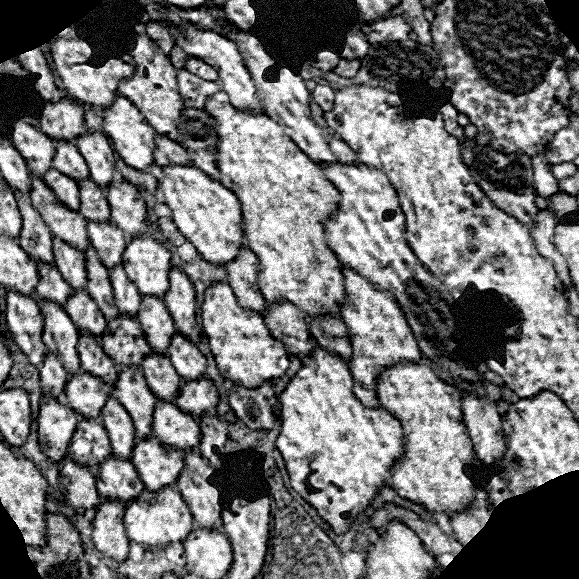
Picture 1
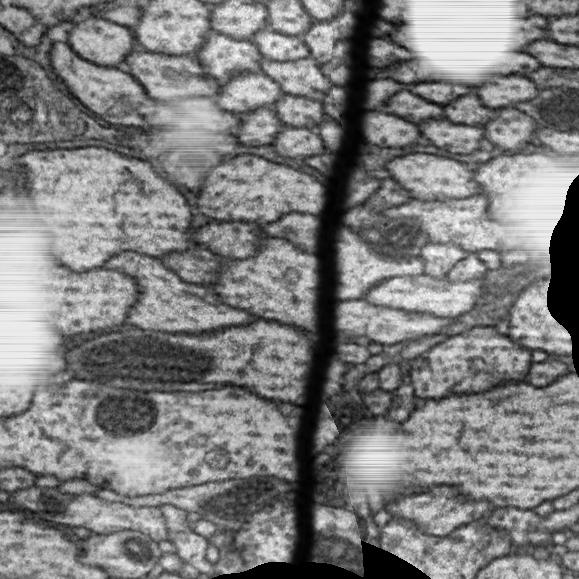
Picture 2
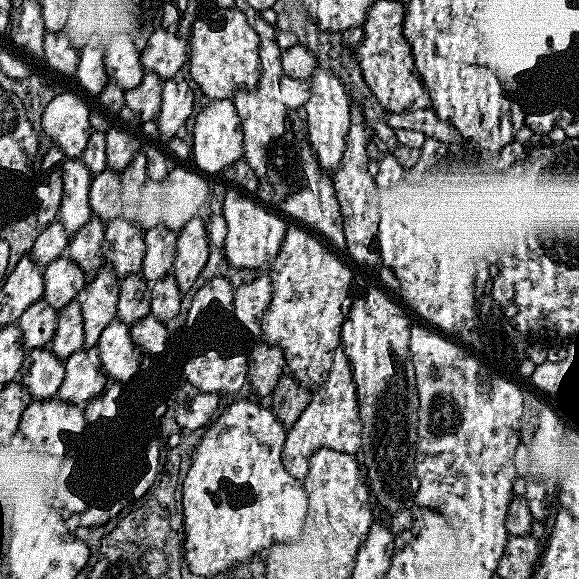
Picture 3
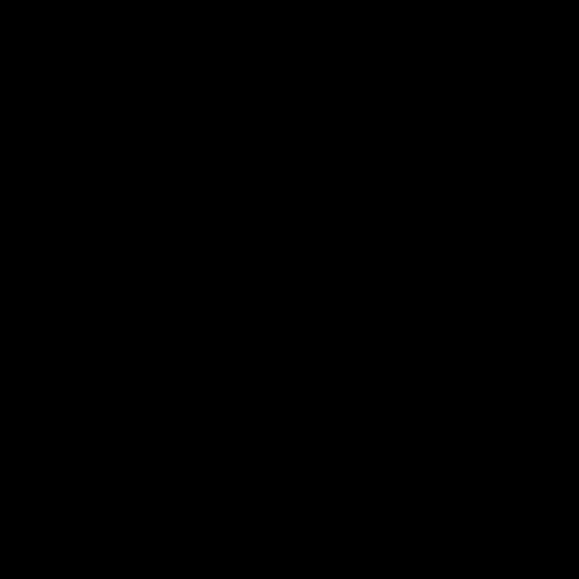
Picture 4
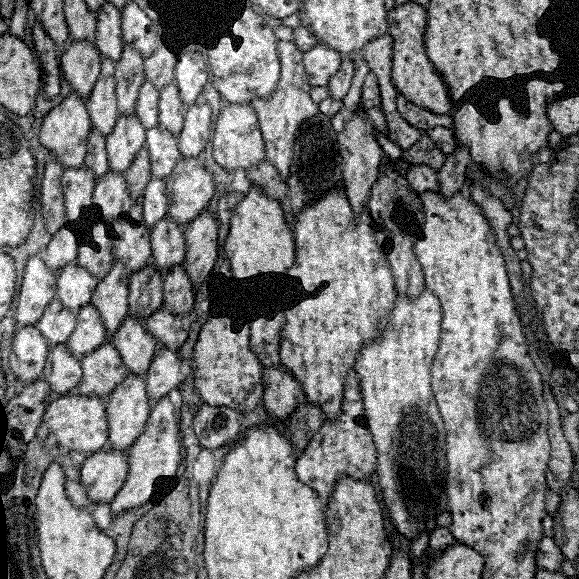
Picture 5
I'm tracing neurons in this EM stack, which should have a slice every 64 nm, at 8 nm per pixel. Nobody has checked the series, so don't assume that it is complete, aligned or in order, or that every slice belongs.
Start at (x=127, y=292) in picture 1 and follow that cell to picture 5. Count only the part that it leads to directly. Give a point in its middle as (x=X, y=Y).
(x=155, y=200)

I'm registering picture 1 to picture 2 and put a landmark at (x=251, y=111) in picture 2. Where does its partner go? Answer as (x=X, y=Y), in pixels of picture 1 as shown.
(x=185, y=405)

